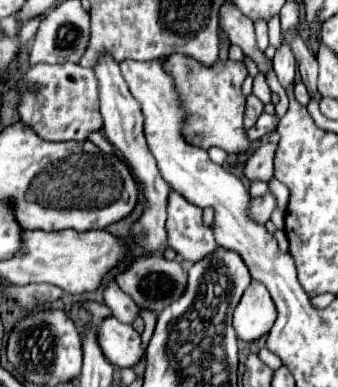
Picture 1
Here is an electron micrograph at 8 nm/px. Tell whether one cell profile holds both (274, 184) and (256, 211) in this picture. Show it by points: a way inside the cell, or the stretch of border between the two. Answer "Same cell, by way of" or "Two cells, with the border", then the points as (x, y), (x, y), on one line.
Two cells, with the border (269, 190), (272, 191), (272, 193), (276, 196), (277, 211)

